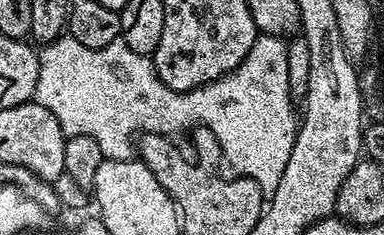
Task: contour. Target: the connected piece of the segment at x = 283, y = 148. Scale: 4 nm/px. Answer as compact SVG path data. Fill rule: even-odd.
M63 34L38 52L40 74L33 99L40 106L52 110L52 114L56 114L56 122L60 122L62 132L67 138L96 138L103 157L108 160L127 159L132 152L132 137L139 130L178 138L181 132L210 128L221 155L226 155L227 162L235 168L233 171L240 176L249 176L260 186L263 197L268 198L276 190L276 186L280 186L280 177L284 174L284 166L288 166L288 154L292 154L300 123L296 108L294 112L296 101L290 95L288 86L286 45L287 41L282 38L259 38L255 40L244 62L227 76L221 76L219 80L200 88L177 92L164 86L164 82L156 74L151 57L128 50L121 39L106 48L92 50L88 46L80 46L80 42L76 42L76 38L69 34Z

